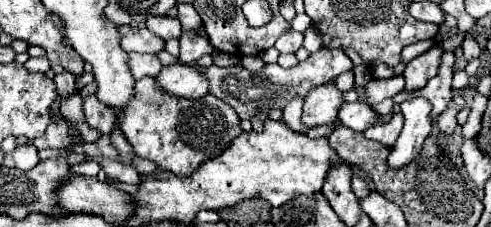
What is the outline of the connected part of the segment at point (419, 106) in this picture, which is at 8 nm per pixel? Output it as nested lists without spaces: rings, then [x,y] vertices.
[[[413,98],[409,102],[403,102],[401,112],[405,116],[405,126],[387,156],[389,168],[401,168],[411,164],[421,154],[421,146],[431,134],[431,104],[427,100]]]

